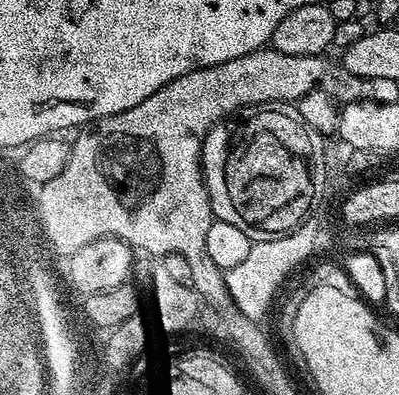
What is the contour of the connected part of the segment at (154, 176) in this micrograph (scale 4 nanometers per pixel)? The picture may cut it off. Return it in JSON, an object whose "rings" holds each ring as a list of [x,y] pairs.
{"rings":[[[263,49],[261,51],[253,51],[252,53],[244,53],[244,57],[236,57],[232,61],[224,61],[220,65],[212,65],[211,67],[201,67],[192,73],[184,73],[184,77],[176,77],[176,81],[172,81],[168,85],[164,85],[160,89],[156,89],[156,93],[152,93],[152,97],[144,97],[144,101],[140,101],[140,105],[132,105],[132,109],[124,109],[124,113],[116,113],[109,115],[103,119],[97,120],[89,129],[82,129],[77,132],[78,135],[71,145],[70,151],[65,156],[60,173],[56,173],[56,177],[52,177],[52,181],[41,184],[38,195],[38,203],[36,199],[36,214],[42,229],[42,234],[49,246],[55,252],[67,251],[73,253],[84,249],[84,245],[95,243],[98,239],[112,239],[127,243],[135,252],[143,251],[146,255],[157,255],[163,257],[165,255],[179,255],[188,261],[188,266],[192,269],[192,288],[201,299],[201,302],[208,308],[210,307],[230,307],[230,292],[227,290],[227,276],[212,262],[208,257],[207,238],[208,229],[214,224],[214,210],[210,204],[206,183],[202,180],[202,146],[206,140],[206,135],[216,124],[221,123],[223,119],[239,112],[244,107],[258,107],[261,103],[288,103],[297,104],[300,97],[304,97],[308,92],[315,90],[319,86],[318,83],[326,75],[327,60],[321,55],[313,55],[312,57],[288,57],[288,53],[280,53],[273,49]]]}

